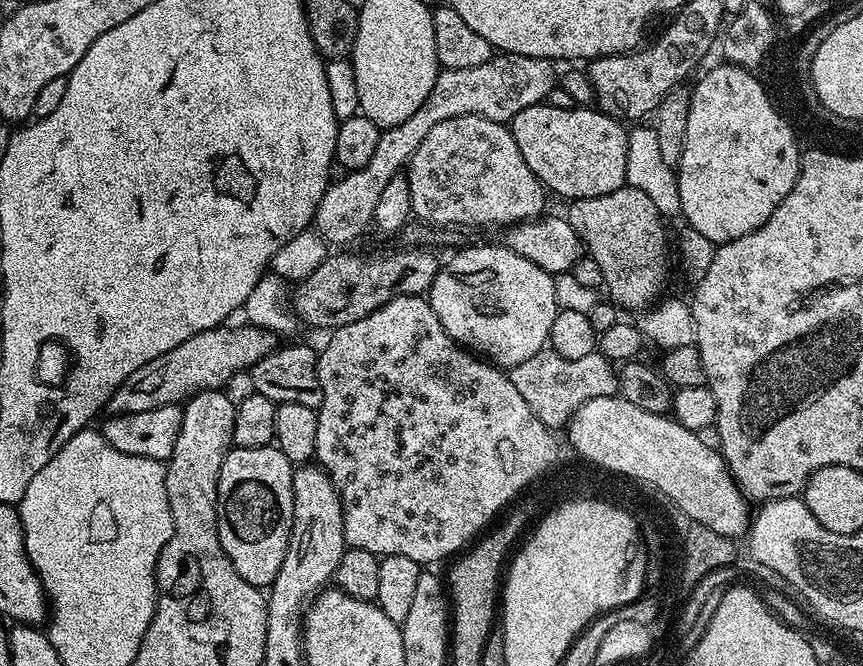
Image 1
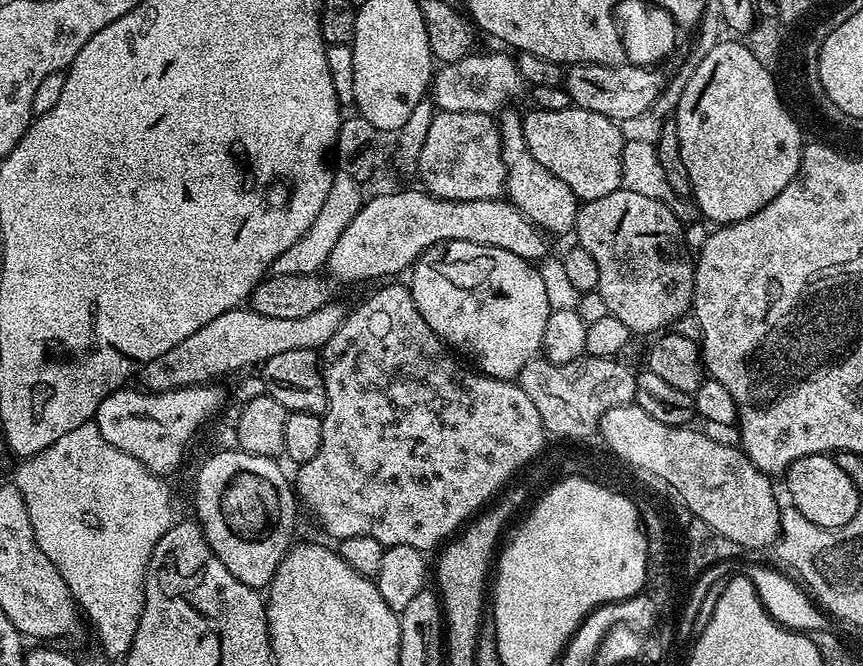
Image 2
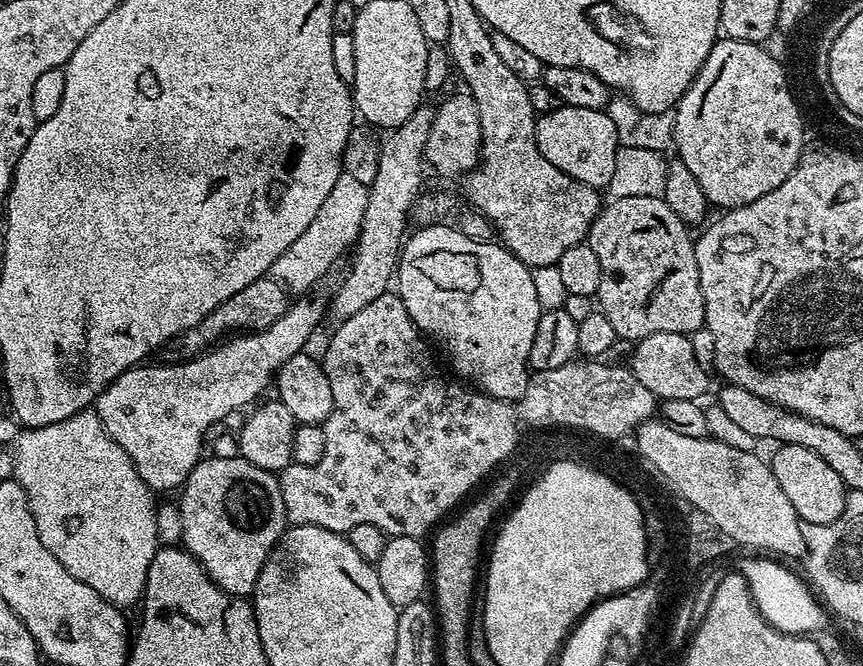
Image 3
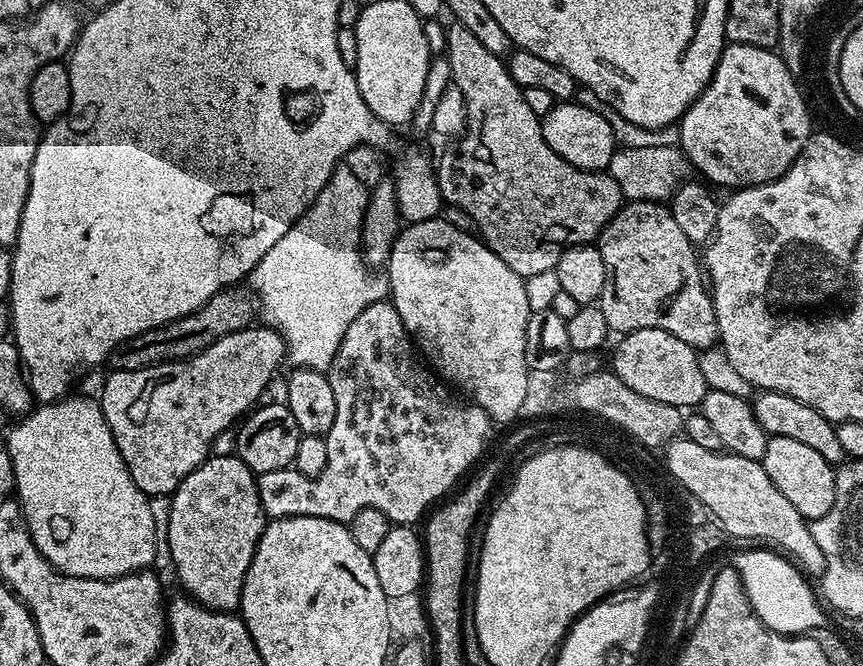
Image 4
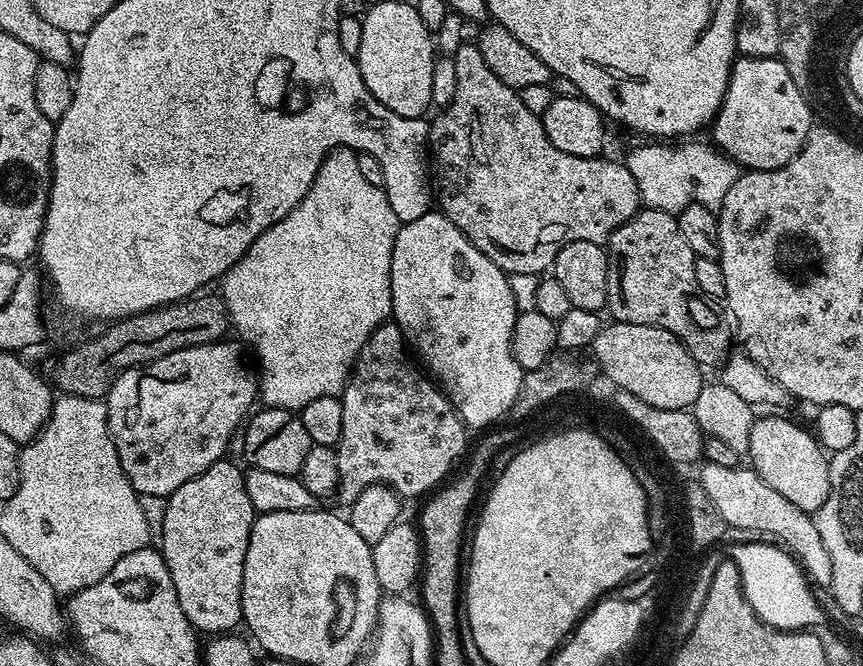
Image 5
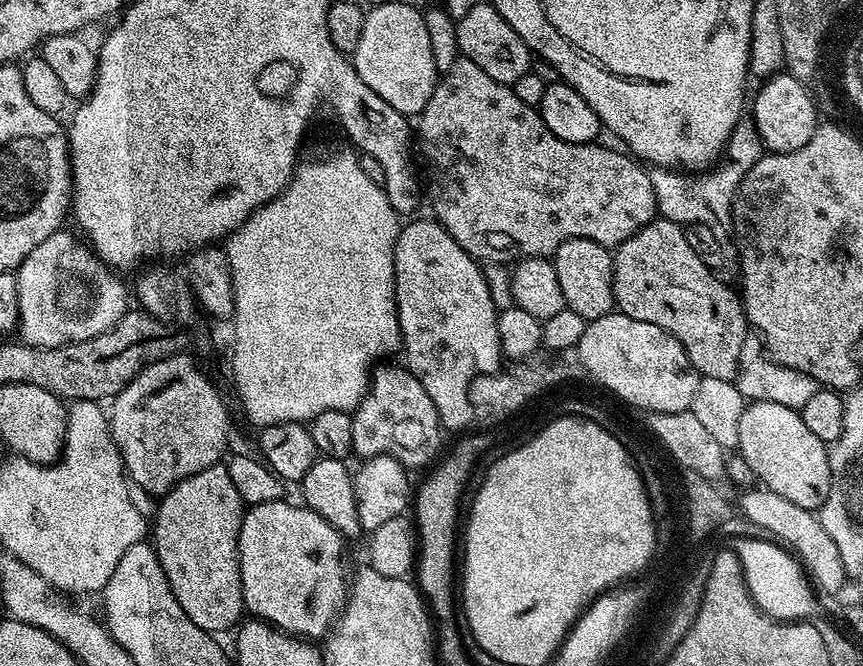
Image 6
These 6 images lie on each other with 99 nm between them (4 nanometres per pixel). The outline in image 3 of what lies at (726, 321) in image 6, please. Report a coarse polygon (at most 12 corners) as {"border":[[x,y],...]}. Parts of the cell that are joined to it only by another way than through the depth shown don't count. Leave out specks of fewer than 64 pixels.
{"border":[[659,196],[609,199],[586,243],[621,341],[704,328],[696,245]]}

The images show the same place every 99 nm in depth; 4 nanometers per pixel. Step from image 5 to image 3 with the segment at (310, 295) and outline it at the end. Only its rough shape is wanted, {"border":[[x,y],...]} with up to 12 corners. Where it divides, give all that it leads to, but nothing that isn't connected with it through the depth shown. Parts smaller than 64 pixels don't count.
{"border":[[334,182],[271,275],[315,289],[360,237],[368,192]]}

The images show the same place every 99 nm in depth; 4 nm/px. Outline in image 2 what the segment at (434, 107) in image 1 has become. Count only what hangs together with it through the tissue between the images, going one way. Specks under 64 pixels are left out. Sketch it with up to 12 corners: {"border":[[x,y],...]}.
{"border":[[507,51],[440,64],[442,112],[496,114],[526,83]]}

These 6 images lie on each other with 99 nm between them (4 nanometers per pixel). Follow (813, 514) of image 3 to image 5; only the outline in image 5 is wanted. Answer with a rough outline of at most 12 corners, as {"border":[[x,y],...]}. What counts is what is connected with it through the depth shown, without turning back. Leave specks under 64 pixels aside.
{"border":[[784,416],[753,419],[746,456],[766,486],[814,514],[829,457]]}

